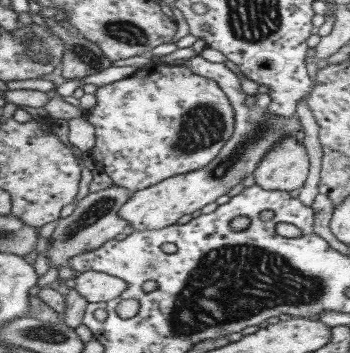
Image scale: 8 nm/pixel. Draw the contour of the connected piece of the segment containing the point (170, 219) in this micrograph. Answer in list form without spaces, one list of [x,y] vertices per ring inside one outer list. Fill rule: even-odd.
[[[196,54],[188,58],[185,63],[194,73],[214,80],[220,89],[227,95],[235,111],[235,131],[230,139],[222,146],[218,155],[202,169],[196,169],[190,173],[174,175],[151,185],[146,189],[131,193],[128,201],[122,205],[119,216],[128,221],[128,225],[134,231],[146,231],[147,229],[162,229],[176,224],[182,215],[194,213],[216,201],[218,197],[226,194],[231,187],[241,183],[241,180],[253,173],[259,161],[273,150],[276,142],[284,136],[294,136],[301,129],[304,131],[298,116],[281,117],[269,113],[256,104],[250,108],[244,104],[246,94],[240,86],[240,79],[224,63],[212,63]]]

